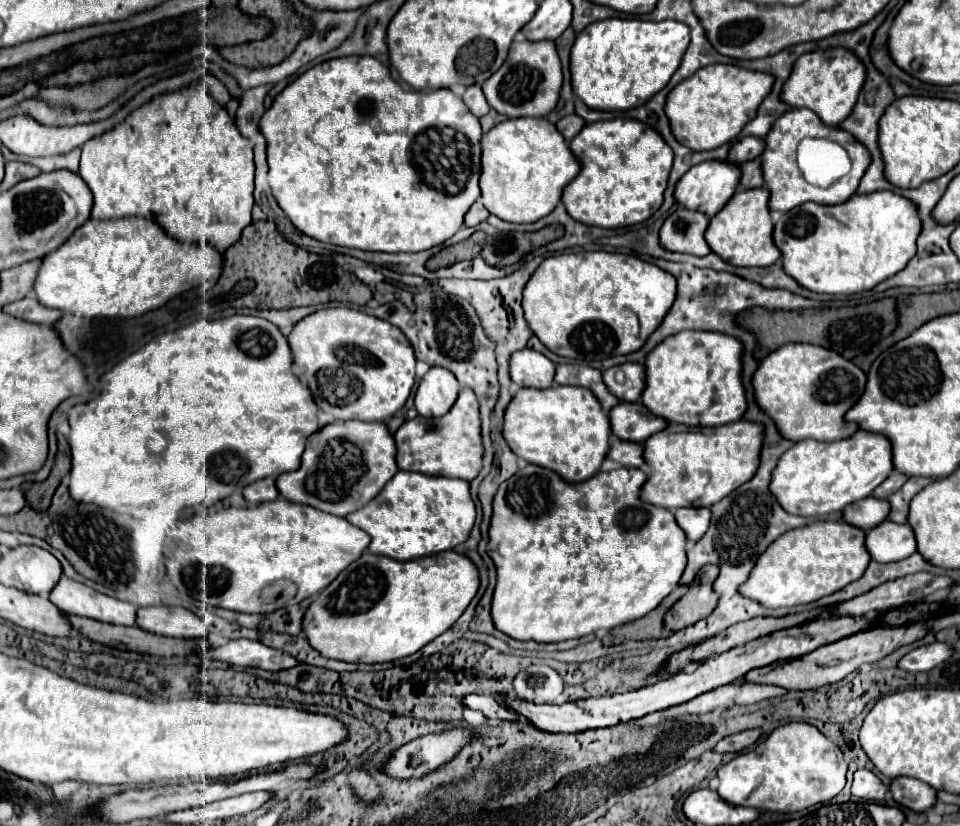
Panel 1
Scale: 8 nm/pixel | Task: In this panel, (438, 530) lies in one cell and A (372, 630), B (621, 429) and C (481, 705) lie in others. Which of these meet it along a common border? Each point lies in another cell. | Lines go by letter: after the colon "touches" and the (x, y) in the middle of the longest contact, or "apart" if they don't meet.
A: touches (410, 559)
B: apart
C: apart

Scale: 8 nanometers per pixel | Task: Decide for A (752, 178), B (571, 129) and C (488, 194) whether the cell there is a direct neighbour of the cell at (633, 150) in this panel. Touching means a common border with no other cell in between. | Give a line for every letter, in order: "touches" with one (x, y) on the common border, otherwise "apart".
A: apart
B: touches (577, 134)
C: touches (576, 175)

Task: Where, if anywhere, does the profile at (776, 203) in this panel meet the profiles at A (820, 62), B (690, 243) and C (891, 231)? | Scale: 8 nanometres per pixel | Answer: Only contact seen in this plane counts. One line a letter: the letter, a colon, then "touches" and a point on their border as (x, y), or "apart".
A: touches (817, 115)
B: apart
C: touches (817, 202)

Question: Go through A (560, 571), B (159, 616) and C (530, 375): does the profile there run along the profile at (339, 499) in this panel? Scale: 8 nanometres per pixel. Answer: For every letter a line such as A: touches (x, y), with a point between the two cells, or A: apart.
A: apart
B: apart
C: apart

